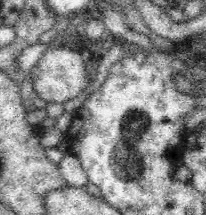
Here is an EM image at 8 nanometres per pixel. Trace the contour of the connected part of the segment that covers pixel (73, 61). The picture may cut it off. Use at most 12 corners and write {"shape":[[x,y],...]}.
{"shape":[[69,44],[47,49],[27,76],[37,95],[64,103],[93,72]]}

